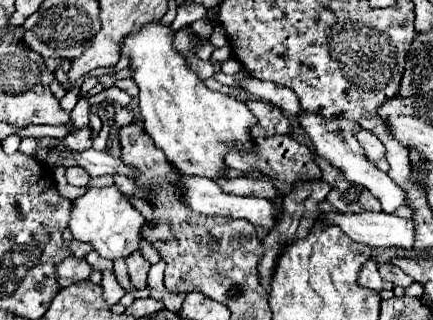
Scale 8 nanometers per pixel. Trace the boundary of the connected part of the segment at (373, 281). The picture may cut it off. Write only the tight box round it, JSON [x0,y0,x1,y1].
[358,261,394,291]

